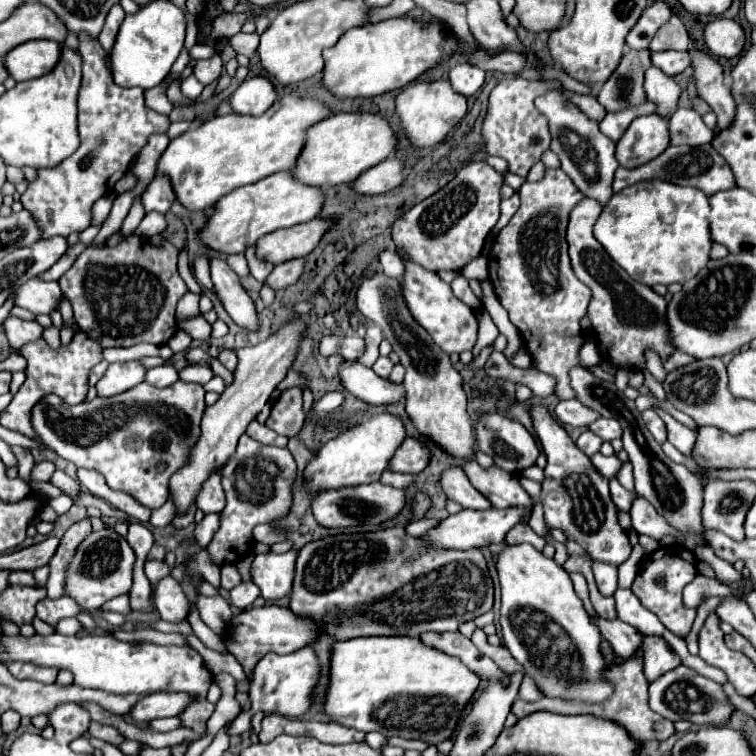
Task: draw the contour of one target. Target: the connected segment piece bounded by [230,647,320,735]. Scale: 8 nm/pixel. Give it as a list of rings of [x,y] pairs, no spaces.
[[[304,647],[300,651],[288,653],[288,655],[278,655],[278,653],[268,653],[260,663],[256,665],[254,679],[250,681],[250,699],[252,699],[252,709],[248,713],[242,713],[234,719],[230,727],[230,735],[240,735],[250,729],[250,721],[254,713],[282,713],[286,717],[302,717],[310,705],[312,705],[312,695],[320,679],[320,661],[316,653],[310,647]]]

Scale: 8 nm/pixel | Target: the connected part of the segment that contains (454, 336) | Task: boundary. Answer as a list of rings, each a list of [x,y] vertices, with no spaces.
[[[406,263],[406,273],[402,277],[404,283],[404,299],[414,319],[430,333],[434,343],[446,353],[462,353],[476,345],[478,337],[478,321],[466,303],[454,297],[448,283],[444,283],[436,273],[426,271],[416,263]]]

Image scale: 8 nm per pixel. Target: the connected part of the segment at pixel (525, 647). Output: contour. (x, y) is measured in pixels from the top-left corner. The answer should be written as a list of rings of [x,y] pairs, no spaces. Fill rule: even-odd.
[[[506,543],[504,549],[498,553],[496,569],[502,585],[502,607],[500,607],[502,643],[508,647],[512,657],[524,667],[524,673],[530,675],[548,697],[592,701],[592,703],[608,699],[612,685],[608,681],[602,681],[604,659],[598,649],[600,633],[596,631],[580,597],[576,595],[570,575],[554,559],[544,557],[528,543],[520,545]]]

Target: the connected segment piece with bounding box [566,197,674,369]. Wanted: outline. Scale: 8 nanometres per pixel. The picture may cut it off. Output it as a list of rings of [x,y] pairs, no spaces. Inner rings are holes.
[[[584,197],[572,211],[568,219],[568,245],[570,259],[576,277],[592,289],[592,303],[588,307],[588,319],[592,323],[592,331],[598,339],[602,355],[608,363],[626,369],[642,369],[644,367],[644,349],[656,349],[660,357],[670,355],[674,347],[668,343],[668,327],[666,327],[666,299],[654,293],[648,285],[642,285],[626,271],[618,267],[604,251],[604,247],[594,239],[592,227],[600,215],[600,205],[594,199]]]

